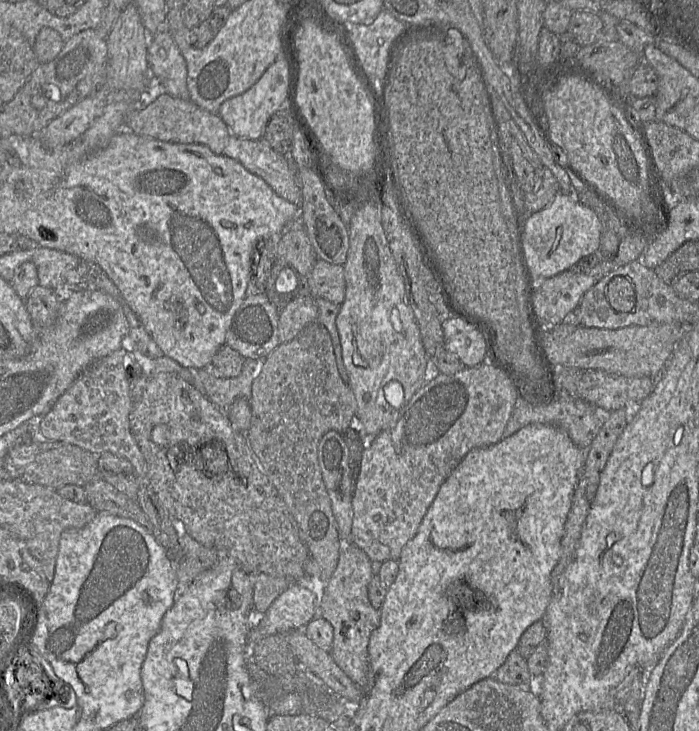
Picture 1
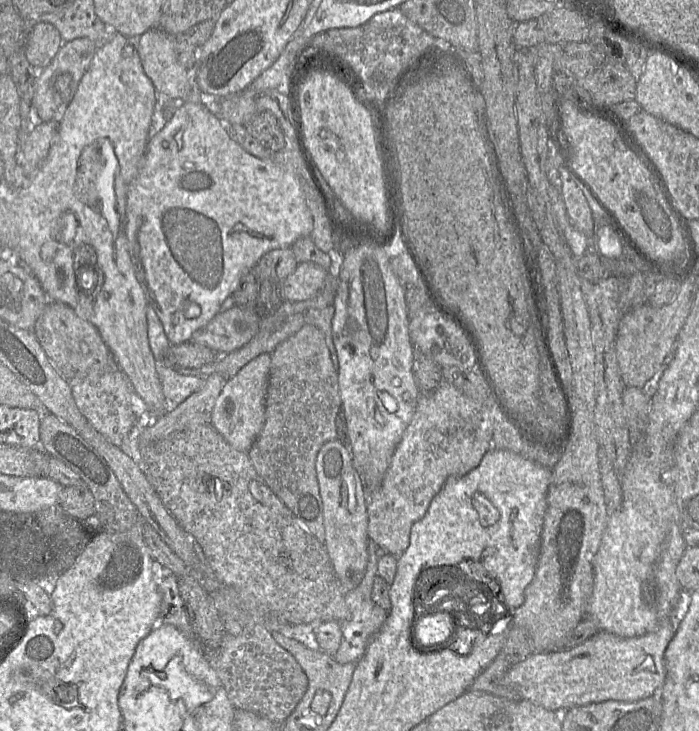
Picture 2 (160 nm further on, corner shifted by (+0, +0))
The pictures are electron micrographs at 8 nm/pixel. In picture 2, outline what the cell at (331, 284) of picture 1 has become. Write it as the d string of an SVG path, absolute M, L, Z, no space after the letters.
M312 262L299 263L296 270L279 284L284 301L302 301L313 297L322 287L328 271Z

